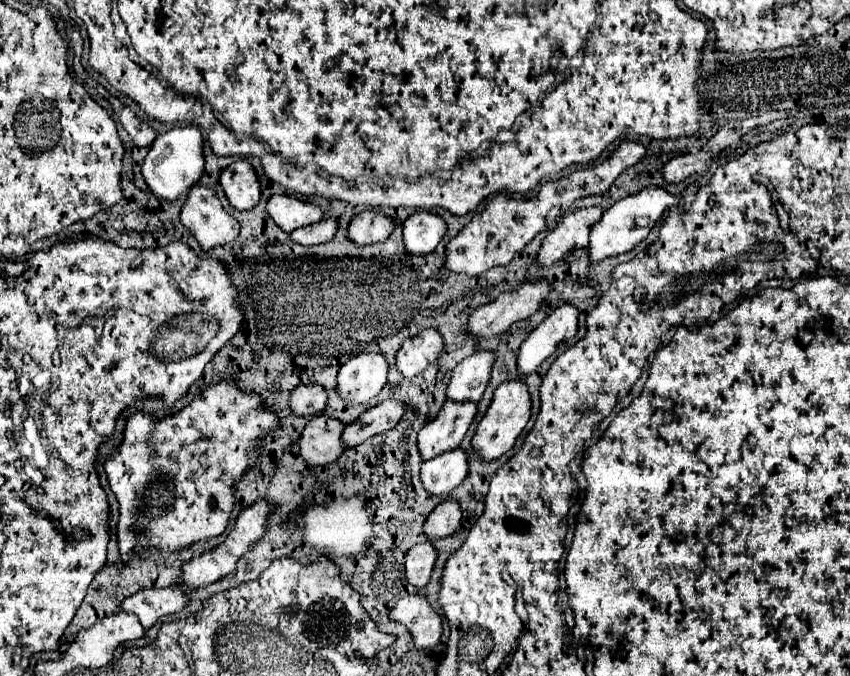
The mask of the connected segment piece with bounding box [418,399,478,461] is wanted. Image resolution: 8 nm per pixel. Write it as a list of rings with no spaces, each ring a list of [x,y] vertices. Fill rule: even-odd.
[[[450,401],[442,405],[440,413],[426,423],[418,433],[418,449],[422,459],[432,459],[438,453],[460,447],[470,423],[478,413],[474,401]]]

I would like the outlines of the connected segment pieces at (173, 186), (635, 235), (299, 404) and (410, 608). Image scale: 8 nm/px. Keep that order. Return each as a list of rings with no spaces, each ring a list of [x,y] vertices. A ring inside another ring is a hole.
[[[194,125],[172,129],[168,133],[158,135],[158,139],[150,147],[150,153],[146,155],[144,167],[142,167],[142,175],[144,175],[150,191],[156,197],[174,201],[174,199],[178,199],[178,195],[186,193],[194,183],[198,183],[198,179],[204,173],[202,147],[204,147],[204,137],[200,133],[200,129]]]
[[[644,187],[636,195],[624,197],[618,203],[614,203],[610,209],[604,211],[602,219],[590,227],[590,259],[592,259],[592,263],[598,263],[606,257],[634,249],[634,245],[638,245],[642,239],[648,237],[650,229],[656,225],[656,221],[664,215],[664,211],[668,207],[682,209],[682,203],[662,187]]]
[[[300,385],[292,391],[290,403],[296,415],[320,415],[326,409],[328,393],[322,385]]]
[[[408,595],[400,599],[390,611],[390,619],[408,627],[416,649],[434,647],[442,637],[442,617],[424,595]]]

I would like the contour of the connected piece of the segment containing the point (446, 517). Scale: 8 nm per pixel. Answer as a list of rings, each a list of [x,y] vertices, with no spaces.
[[[446,499],[434,507],[434,511],[428,515],[424,523],[424,533],[432,539],[442,539],[450,537],[456,527],[460,525],[462,511],[456,499]]]

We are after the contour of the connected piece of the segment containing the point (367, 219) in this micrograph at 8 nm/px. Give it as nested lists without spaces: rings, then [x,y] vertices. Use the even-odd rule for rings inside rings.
[[[364,211],[350,221],[348,237],[358,245],[370,245],[386,241],[394,231],[396,223],[380,211]]]

